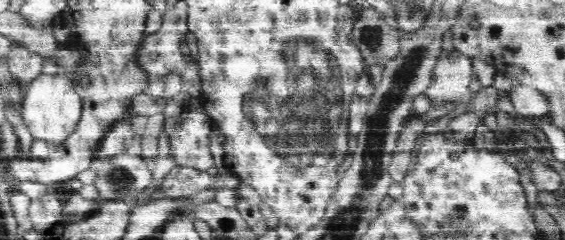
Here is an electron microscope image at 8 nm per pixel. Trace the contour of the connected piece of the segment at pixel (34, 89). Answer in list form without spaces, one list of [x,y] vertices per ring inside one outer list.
[[[40,74],[27,85],[20,114],[33,138],[46,141],[52,150],[59,148],[73,133],[81,118],[81,106],[81,97],[71,88],[69,75]]]

